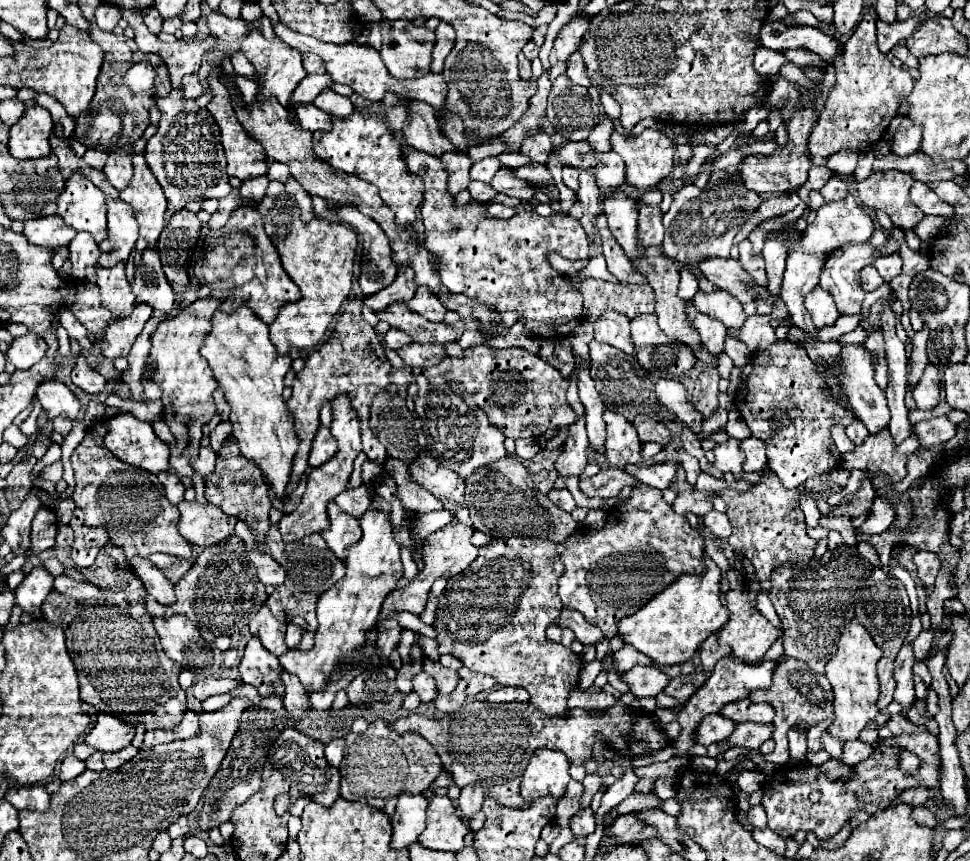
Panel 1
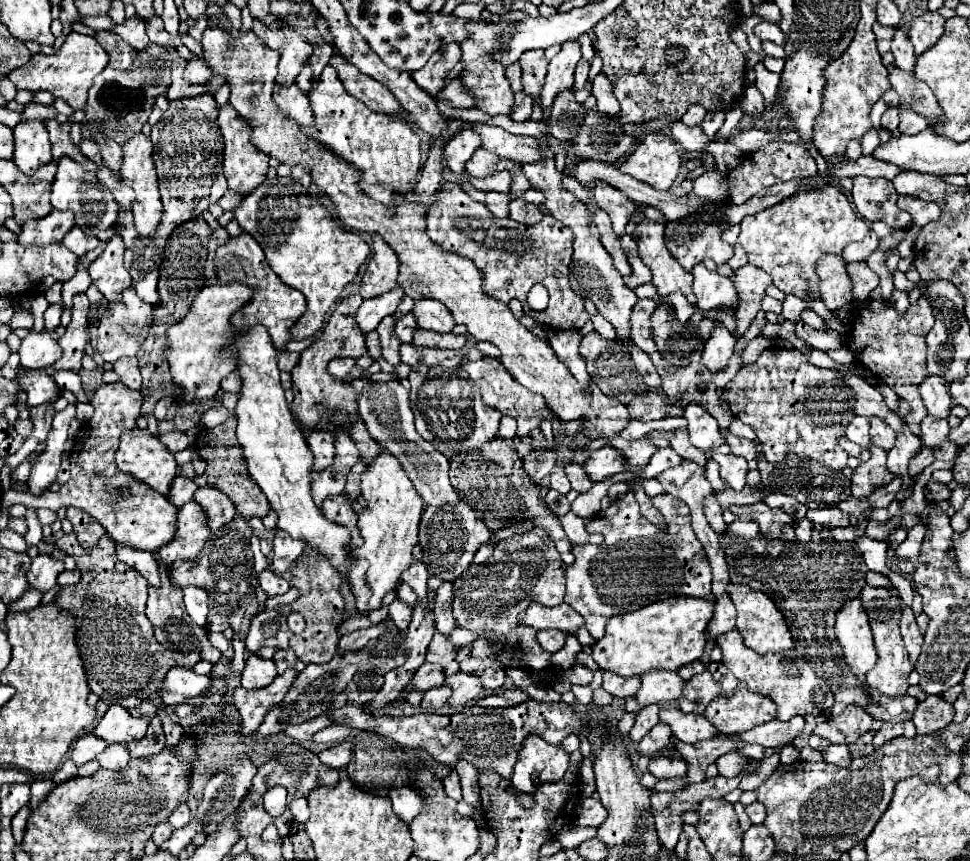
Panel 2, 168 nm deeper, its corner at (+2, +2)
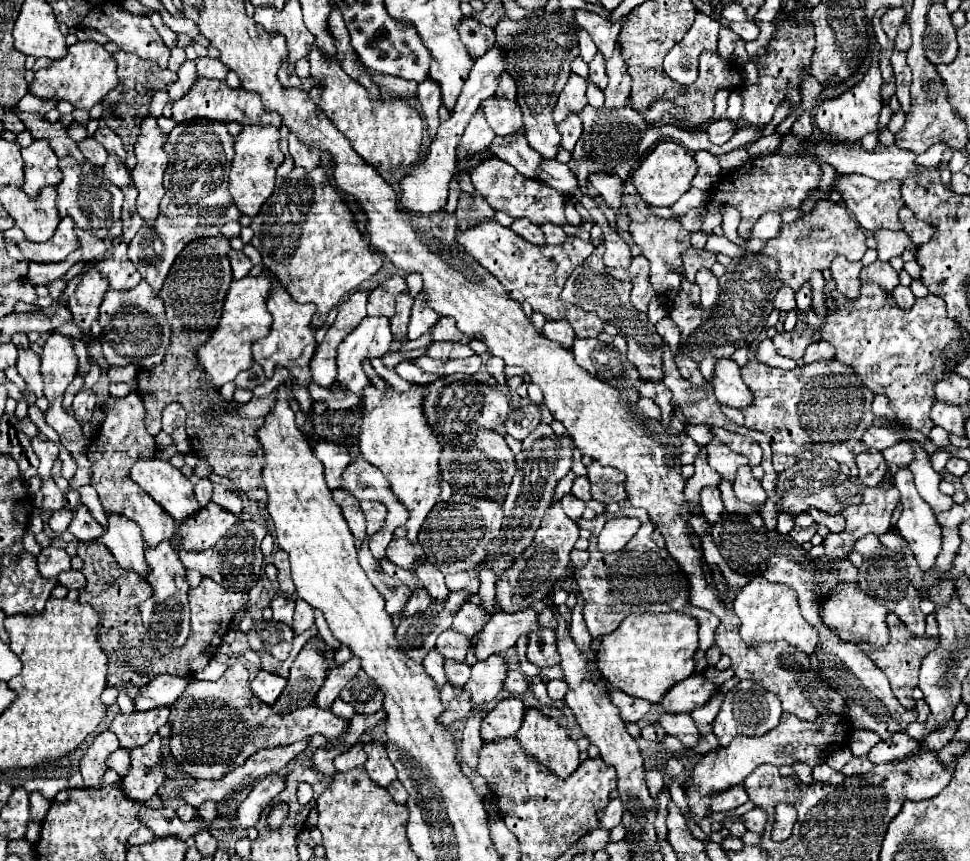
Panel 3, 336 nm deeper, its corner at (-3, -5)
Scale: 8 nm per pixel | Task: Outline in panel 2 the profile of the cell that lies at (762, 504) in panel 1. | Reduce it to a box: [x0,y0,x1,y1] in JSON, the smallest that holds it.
[731,502,795,540]

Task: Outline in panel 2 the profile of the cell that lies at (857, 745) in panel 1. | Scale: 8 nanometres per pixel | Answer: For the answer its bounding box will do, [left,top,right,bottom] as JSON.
[823,744,851,768]

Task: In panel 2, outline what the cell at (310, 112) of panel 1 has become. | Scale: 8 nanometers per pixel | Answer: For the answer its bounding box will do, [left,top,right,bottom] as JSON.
[273,86,315,126]

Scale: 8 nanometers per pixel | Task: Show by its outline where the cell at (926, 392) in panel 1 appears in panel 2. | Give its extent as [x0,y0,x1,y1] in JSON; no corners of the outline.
[919,376,951,418]

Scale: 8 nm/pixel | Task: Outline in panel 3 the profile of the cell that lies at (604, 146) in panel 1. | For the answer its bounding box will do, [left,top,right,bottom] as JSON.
[604,49,630,107]

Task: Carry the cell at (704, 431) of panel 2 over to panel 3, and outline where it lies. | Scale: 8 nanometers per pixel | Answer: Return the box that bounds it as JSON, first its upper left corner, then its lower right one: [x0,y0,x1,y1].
[706,437,748,481]

